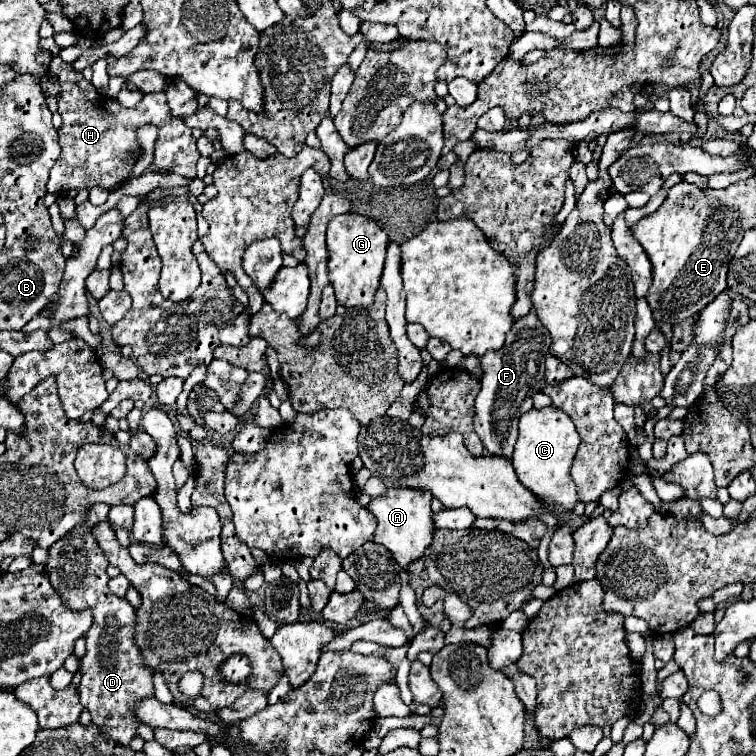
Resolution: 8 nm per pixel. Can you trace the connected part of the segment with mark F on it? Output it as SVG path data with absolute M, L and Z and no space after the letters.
M535 311L527 317L517 319L515 327L507 333L507 343L499 351L487 351L481 357L485 371L481 379L481 391L475 397L475 431L481 437L489 455L511 459L511 451L517 439L517 423L521 415L533 409L533 395L541 389L545 375L545 355L551 347L549 331L539 323Z

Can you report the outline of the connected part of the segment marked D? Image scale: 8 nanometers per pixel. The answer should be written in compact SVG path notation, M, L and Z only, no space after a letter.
M95 503L87 511L87 519L81 525L75 525L63 539L59 539L51 549L51 559L45 563L45 569L51 577L53 587L59 591L65 607L73 611L91 609L93 625L87 631L87 653L81 661L81 685L79 697L81 705L89 709L93 723L101 727L101 733L109 739L129 745L137 735L139 721L133 715L133 707L141 697L153 695L153 673L143 665L141 651L135 647L135 609L129 601L115 597L107 589L107 557L103 555L99 543L91 535L95 523L107 521L109 505Z

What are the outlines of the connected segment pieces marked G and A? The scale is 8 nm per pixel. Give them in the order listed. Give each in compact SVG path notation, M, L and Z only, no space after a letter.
M355 213L337 215L327 227L327 251L329 251L329 283L335 289L339 305L345 307L369 307L373 303L375 291L379 289L379 279L383 275L385 251L389 239L387 233L371 219Z
M389 489L385 497L375 497L369 505L369 511L377 517L377 529L373 535L375 543L385 545L395 561L409 571L409 565L423 557L425 549L433 541L435 523L431 521L431 499L429 491L411 491L411 489Z

